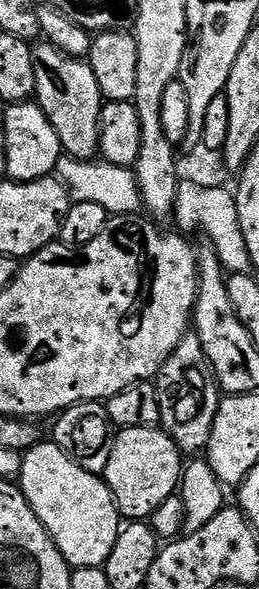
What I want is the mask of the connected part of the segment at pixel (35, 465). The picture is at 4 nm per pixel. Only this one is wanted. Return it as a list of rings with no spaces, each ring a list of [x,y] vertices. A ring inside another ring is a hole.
[[[38,442],[24,453],[19,487],[70,569],[105,565],[123,520],[101,476],[83,470],[58,444]]]

